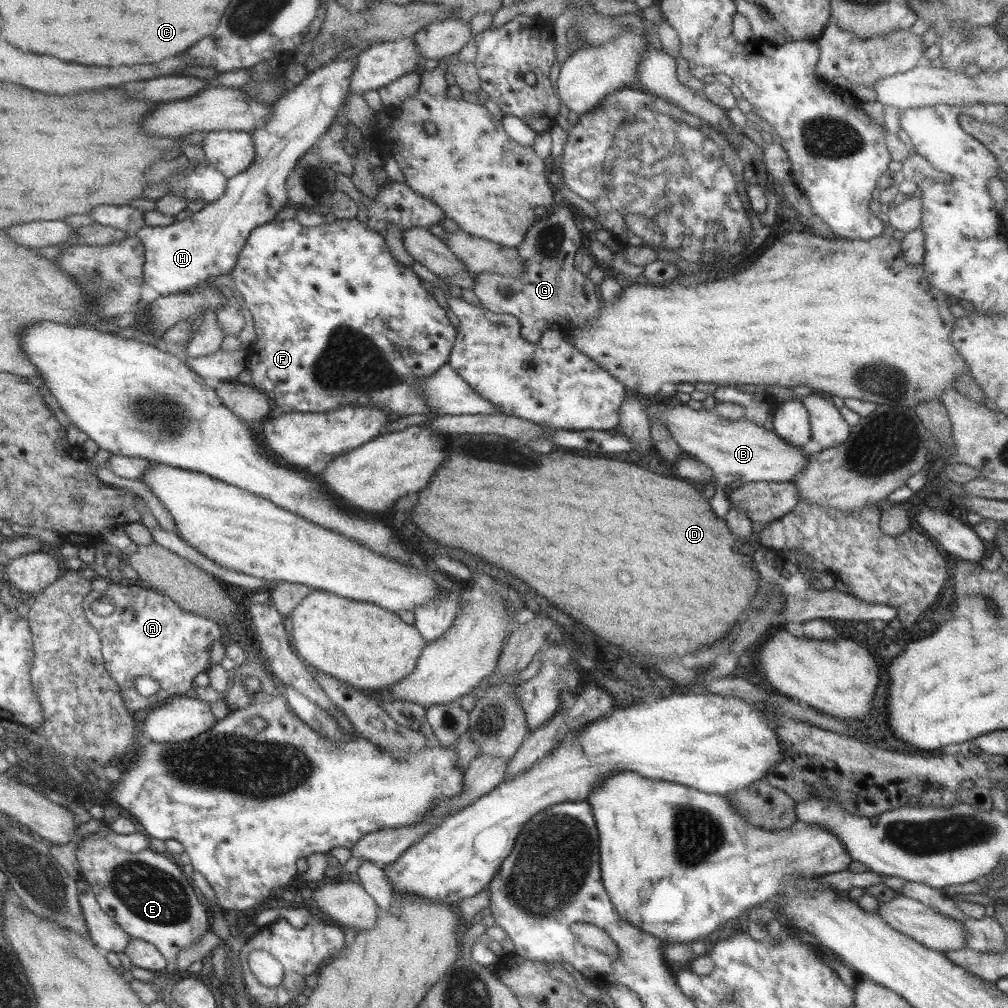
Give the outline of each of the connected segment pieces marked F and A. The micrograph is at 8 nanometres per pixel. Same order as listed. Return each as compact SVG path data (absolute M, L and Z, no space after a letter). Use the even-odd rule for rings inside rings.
M358 218L337 219L330 224L323 221L318 226L307 227L295 219L271 220L254 229L247 235L244 245L239 251L236 264L229 272L237 290L236 299L241 299L249 310L256 341L251 345L255 358L247 358L247 368L251 374L250 386L263 392L273 402L277 414L286 412L319 413L335 410L339 406L369 406L378 408L395 416L414 414L435 415L421 396L419 385L429 379L435 371L447 363L454 343L456 328L453 327L445 309L438 305L423 280L419 278L409 265L403 265L393 259L383 241L383 234L371 230L359 223Z
M109 581L108 589L105 592L89 591L81 601L81 608L88 623L99 636L100 651L104 660L103 666L118 686L124 706L127 710L133 710L134 715L136 715L135 710L150 709L175 696L184 695L191 688L195 675L209 668L208 650L210 645L222 638L219 624L210 618L183 612L169 597L148 588L146 585L141 587L130 584L121 586L119 583ZM101 595L111 598L115 604L113 611L106 616L94 614L89 609L91 602L97 600ZM137 676L150 676L157 681L160 689L150 696L142 696L133 685L133 680Z

